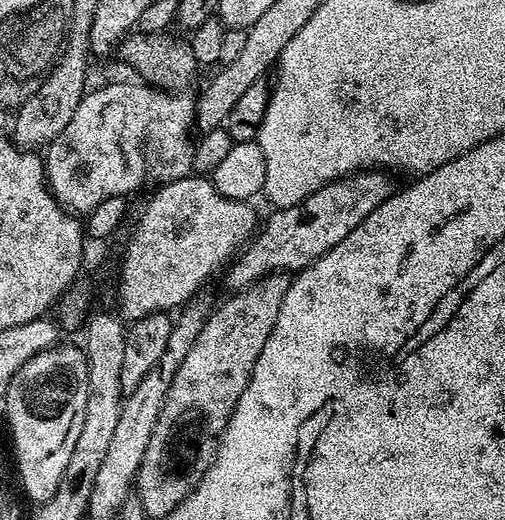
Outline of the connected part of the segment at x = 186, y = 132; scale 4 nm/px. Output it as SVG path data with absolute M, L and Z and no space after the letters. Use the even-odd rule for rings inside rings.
M143 81L135 82L108 83L105 87L98 88L97 91L89 90L75 110L70 123L66 125L65 131L58 133L52 142L47 144L46 151L48 151L48 155L46 154L44 174L48 180L48 186L52 189L52 194L56 196L61 207L73 213L87 213L93 211L98 205L102 205L102 201L106 201L110 197L118 197L119 195L131 196L131 191L136 191L143 185L144 178L156 183L155 185L163 185L172 183L175 179L182 179L192 171L192 148L194 146L194 135L192 139L192 131L194 132L193 100L180 99L184 97L176 93L162 91L159 87L151 86Z

